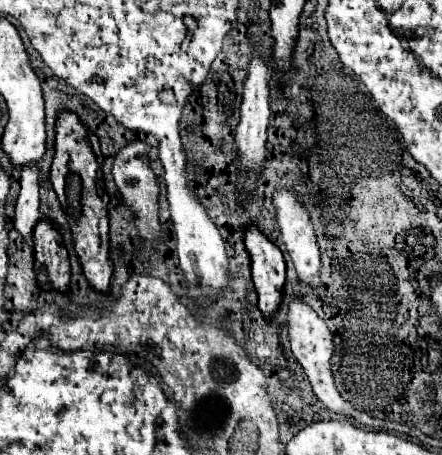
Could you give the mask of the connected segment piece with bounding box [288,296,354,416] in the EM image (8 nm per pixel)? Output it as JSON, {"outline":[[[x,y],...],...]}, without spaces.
{"outline":[[[292,296],[290,306],[288,306],[288,338],[290,338],[292,354],[298,360],[298,364],[304,368],[316,398],[332,412],[338,412],[338,414],[344,414],[344,416],[354,414],[352,406],[338,394],[336,384],[334,384],[334,376],[332,376],[332,370],[330,370],[330,358],[332,358],[332,352],[334,352],[332,334],[330,334],[328,326],[324,324],[324,320],[320,320],[318,314],[308,304],[304,304],[298,296]]]}

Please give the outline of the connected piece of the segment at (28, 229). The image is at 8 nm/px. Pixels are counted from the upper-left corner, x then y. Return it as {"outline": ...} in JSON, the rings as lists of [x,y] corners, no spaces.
{"outline":[[[38,164],[32,168],[20,168],[20,196],[14,206],[14,228],[24,236],[30,238],[36,222],[40,220],[38,212],[38,184],[40,184],[40,170]]]}

